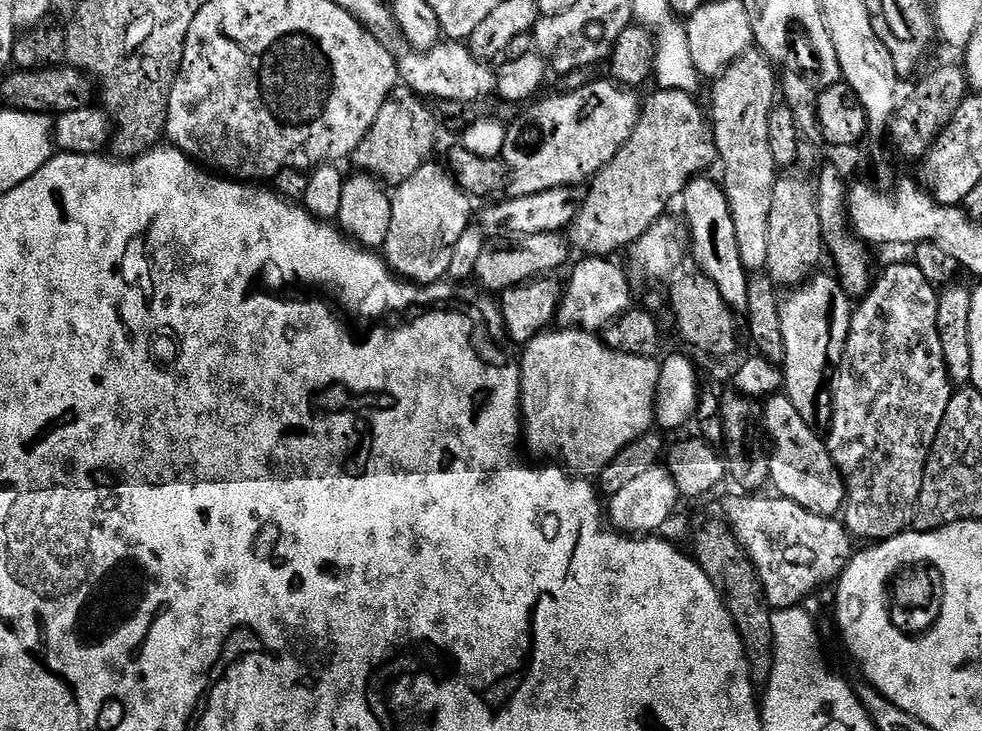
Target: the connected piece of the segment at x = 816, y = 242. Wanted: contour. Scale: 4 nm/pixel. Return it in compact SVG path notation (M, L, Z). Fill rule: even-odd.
M781 175L774 186L767 223L766 273L776 286L799 286L817 271L816 263L825 252L815 187L800 176Z

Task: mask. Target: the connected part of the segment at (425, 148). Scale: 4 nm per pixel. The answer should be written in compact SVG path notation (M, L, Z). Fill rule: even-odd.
M400 86L391 92L382 102L382 110L378 110L378 118L374 118L374 126L358 142L358 146L352 151L351 163L356 163L356 168L361 173L367 173L388 186L395 186L406 182L414 170L429 163L432 147L436 144L436 124L438 116L421 97Z

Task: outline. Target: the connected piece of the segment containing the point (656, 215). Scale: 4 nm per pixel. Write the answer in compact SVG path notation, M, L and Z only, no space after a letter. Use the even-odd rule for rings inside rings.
M678 89L654 91L649 100L643 101L640 117L630 138L618 150L616 157L602 171L596 173L583 193L580 209L566 236L571 247L588 258L612 258L623 250L631 249L638 238L669 211L668 203L681 195L684 188L695 177L707 173L711 164L717 163L716 139L712 133L709 117L700 109L693 93Z

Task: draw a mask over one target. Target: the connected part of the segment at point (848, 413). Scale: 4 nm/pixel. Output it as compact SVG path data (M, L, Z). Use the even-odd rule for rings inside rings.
M915 263L892 264L880 277L875 277L867 295L855 305L852 314L850 330L846 338L846 350L842 354L842 362L832 381L832 422L826 429L826 443L832 461L836 463L836 469L844 480L846 499L842 510L842 523L857 541L864 540L860 542L879 542L894 538L911 525L912 517L916 515L916 503L922 490L928 452L932 449L932 443L936 441L936 435L944 421L946 406L954 391L952 379L949 378L946 370L946 358L942 358L942 341L938 339L937 295L937 289L926 280Z

